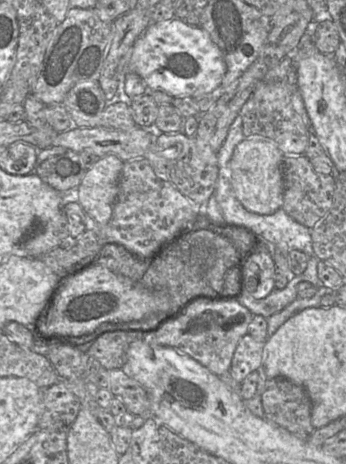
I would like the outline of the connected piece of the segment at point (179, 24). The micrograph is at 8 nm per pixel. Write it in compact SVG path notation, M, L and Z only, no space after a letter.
M172 18L166 21L151 22L132 47L129 71L138 74L148 89L159 90L172 97L199 96L214 92L221 85L226 73L226 64L220 49L213 43L200 26L190 26L184 20Z

